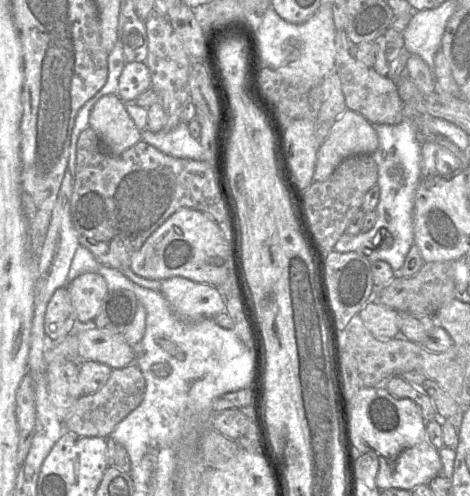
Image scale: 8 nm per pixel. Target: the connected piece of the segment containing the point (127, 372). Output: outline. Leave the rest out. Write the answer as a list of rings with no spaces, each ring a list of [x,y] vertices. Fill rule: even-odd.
[[[137,365],[112,370],[107,382],[96,392],[84,394],[63,422],[67,431],[80,436],[108,437],[114,428],[135,408],[145,394],[145,380]]]

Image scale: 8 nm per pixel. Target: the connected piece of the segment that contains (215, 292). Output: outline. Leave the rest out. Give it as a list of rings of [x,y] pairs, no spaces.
[[[184,277],[162,280],[159,290],[176,314],[186,320],[214,317],[225,311],[225,299],[217,287]]]

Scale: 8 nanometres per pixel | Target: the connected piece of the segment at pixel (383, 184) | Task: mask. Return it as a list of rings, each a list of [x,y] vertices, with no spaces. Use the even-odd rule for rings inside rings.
[[[410,120],[394,125],[378,124],[374,127],[379,138],[379,146],[371,154],[378,167],[376,185],[379,187],[379,200],[375,208],[377,218],[374,226],[365,233],[344,233],[335,243],[334,250],[341,253],[361,253],[370,263],[377,260],[385,261],[396,273],[414,244],[414,199],[421,177],[421,144],[417,140],[415,126]],[[381,229],[387,230],[393,238],[389,247],[382,246],[384,238],[382,239]]]

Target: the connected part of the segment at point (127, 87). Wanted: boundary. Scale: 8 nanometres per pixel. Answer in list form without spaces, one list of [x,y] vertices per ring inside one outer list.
[[[126,62],[119,76],[117,95],[125,103],[133,102],[151,87],[150,72],[145,62]]]

